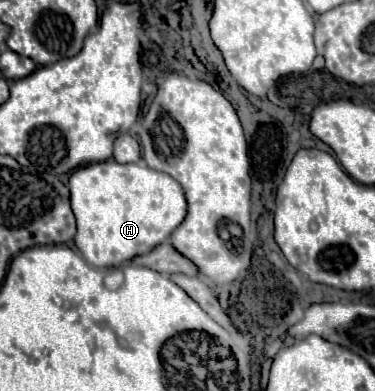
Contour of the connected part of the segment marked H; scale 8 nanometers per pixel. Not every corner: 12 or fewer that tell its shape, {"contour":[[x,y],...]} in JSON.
{"contour":[[112,158],[70,176],[74,244],[116,268],[168,240],[180,184]]}

